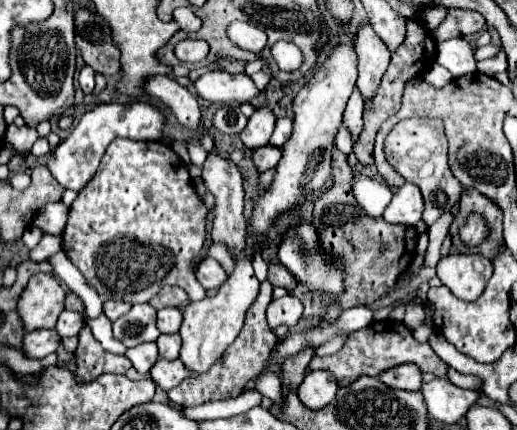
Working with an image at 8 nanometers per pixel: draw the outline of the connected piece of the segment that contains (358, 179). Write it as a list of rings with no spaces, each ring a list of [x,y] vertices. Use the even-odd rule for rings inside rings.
[[[354,152],[348,154],[348,166],[352,168],[354,174],[354,184],[352,184],[352,192],[358,200],[358,204],[362,206],[362,210],[370,216],[370,218],[380,218],[382,212],[386,210],[386,206],[392,200],[392,190],[378,180],[372,180],[370,176],[364,176],[362,172],[354,170],[354,166],[358,164],[358,160],[354,158]]]

